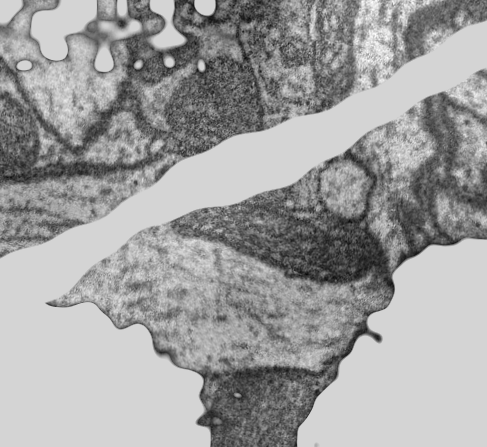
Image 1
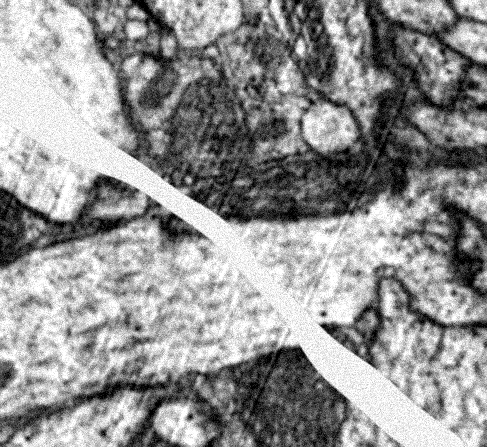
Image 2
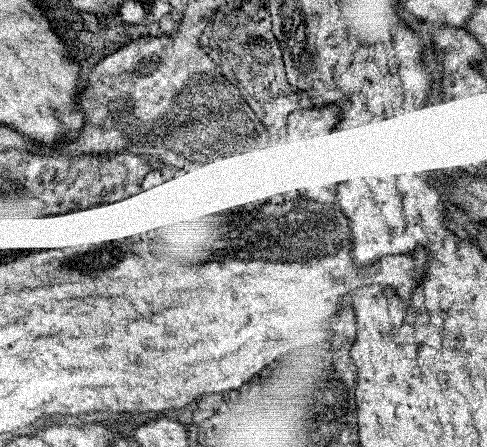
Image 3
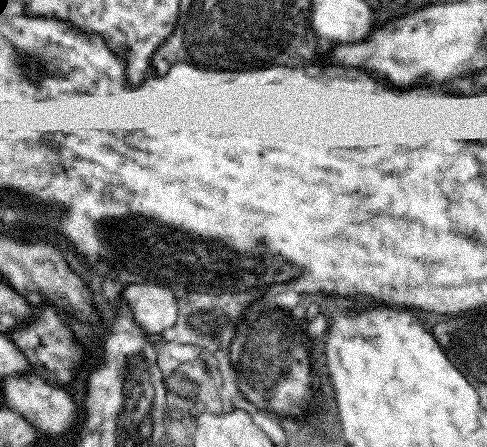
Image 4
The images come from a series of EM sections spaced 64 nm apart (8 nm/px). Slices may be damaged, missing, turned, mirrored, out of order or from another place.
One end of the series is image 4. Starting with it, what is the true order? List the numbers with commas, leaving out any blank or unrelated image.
4, 2, 1, 3

